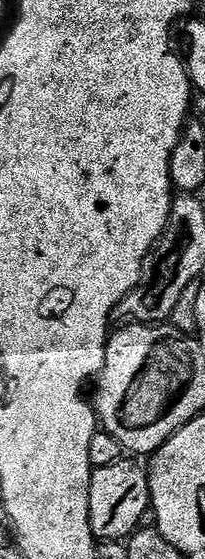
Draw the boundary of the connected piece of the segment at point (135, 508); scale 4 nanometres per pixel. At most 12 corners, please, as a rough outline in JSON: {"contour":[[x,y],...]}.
{"contour":[[134,462],[90,476],[95,539],[120,542],[143,525],[150,476]]}

